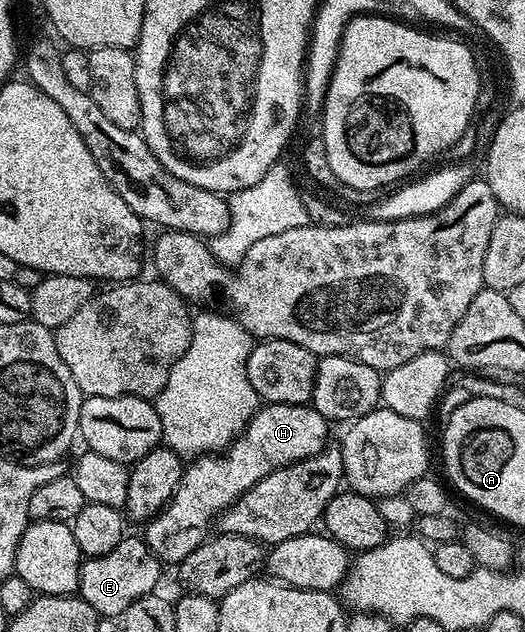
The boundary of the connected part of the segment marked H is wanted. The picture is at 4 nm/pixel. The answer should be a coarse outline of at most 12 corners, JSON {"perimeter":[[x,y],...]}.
{"perimeter":[[310,405],[260,406],[230,450],[196,458],[146,524],[178,565],[261,477],[321,453]]}

